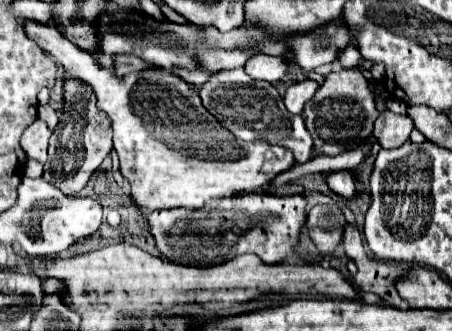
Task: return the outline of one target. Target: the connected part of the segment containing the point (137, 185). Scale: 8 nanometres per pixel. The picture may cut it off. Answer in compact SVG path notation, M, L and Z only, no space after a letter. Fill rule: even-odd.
M27 21L25 31L43 51L49 51L55 61L65 67L65 73L85 81L93 89L97 107L113 121L113 145L121 173L129 181L131 197L143 213L147 213L147 209L171 207L199 209L213 199L251 193L295 163L291 151L279 145L235 139L201 105L197 89L169 69L149 67L125 77L115 77L87 51L69 43L55 27Z

